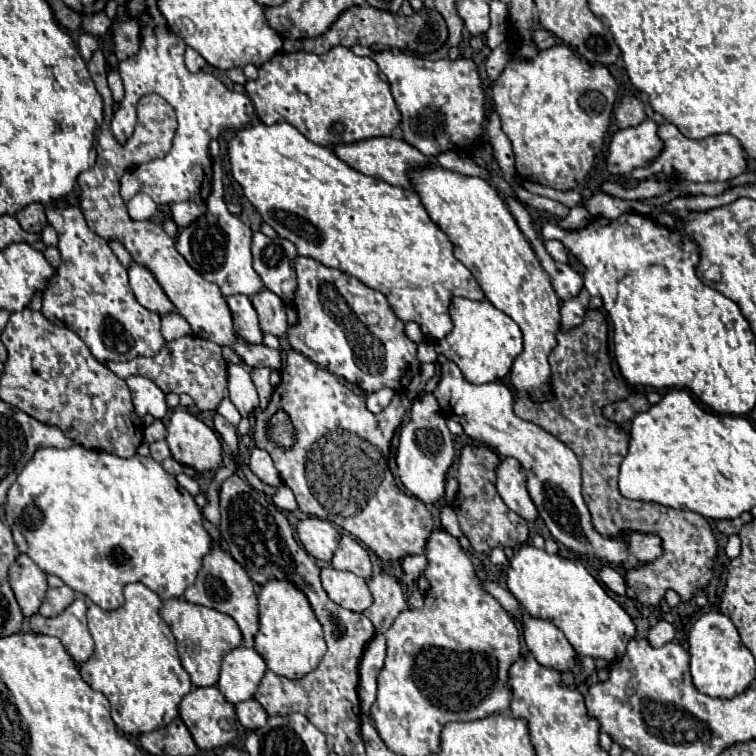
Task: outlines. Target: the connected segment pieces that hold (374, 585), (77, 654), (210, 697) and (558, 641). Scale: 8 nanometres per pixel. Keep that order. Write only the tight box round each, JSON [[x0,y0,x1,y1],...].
[[363,572,424,634],[29,596,95,664],[179,686,237,750],[521,610,579,672]]

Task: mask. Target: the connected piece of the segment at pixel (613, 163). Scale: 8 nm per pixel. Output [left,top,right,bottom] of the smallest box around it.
[607,118,663,176]

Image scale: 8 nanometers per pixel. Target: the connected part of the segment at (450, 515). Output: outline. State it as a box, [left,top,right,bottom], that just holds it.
[441,506,463,538]

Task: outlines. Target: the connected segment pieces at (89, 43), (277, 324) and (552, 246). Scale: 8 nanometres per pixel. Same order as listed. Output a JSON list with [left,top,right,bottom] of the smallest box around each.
[[79,32,97,62],[251,288,289,336],[545,240,569,262]]

